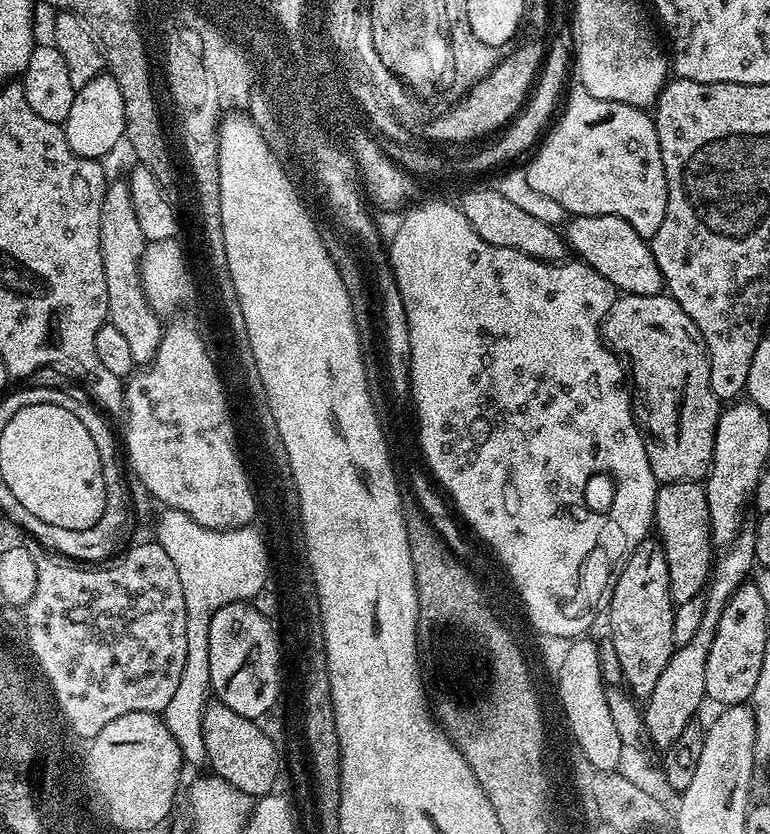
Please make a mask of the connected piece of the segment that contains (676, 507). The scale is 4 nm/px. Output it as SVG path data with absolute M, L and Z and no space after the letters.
M695 480L660 484L656 490L654 506L654 532L666 556L670 572L670 594L677 605L690 602L705 591L708 577L712 574L714 533L710 522L705 485Z

